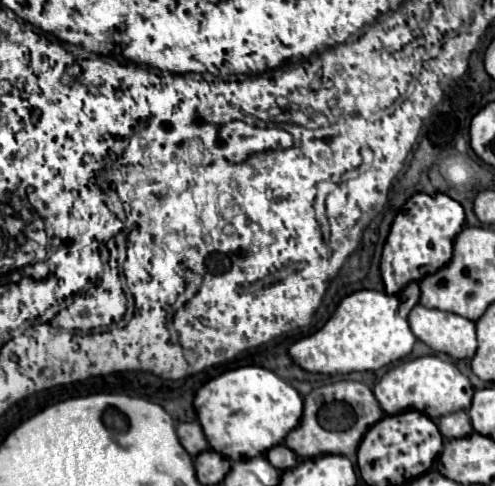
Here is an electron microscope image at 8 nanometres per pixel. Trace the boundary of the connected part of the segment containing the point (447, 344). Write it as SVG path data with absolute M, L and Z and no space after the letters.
M417 304L409 314L409 326L421 342L451 358L473 358L477 350L475 322L453 312L429 310Z

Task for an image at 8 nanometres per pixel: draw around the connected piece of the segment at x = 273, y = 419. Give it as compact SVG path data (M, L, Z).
M243 366L237 370L229 370L203 384L195 396L195 410L211 450L237 462L239 458L257 458L259 454L265 454L271 446L281 444L303 416L303 398L293 386L283 382L271 370L261 366Z

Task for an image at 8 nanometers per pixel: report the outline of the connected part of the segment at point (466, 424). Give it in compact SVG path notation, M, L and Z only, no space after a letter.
M459 410L455 414L447 414L443 418L439 418L439 432L445 438L465 438L467 434L473 432L469 414L465 410Z

